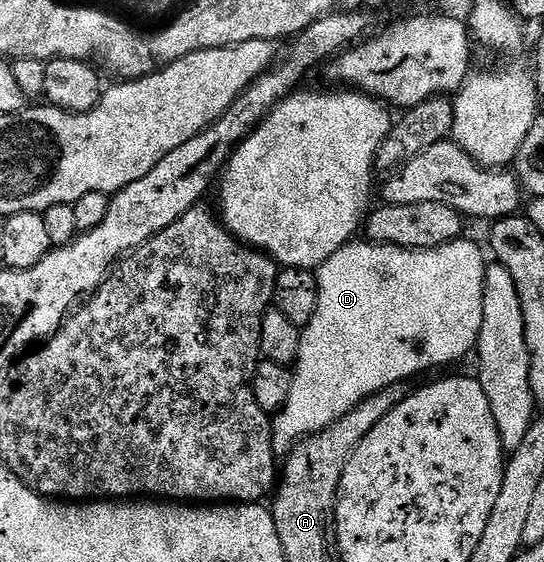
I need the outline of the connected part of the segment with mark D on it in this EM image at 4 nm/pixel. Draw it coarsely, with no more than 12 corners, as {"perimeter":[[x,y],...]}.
{"perimeter":[[352,242],[317,270],[286,454],[479,343],[483,252]]}

